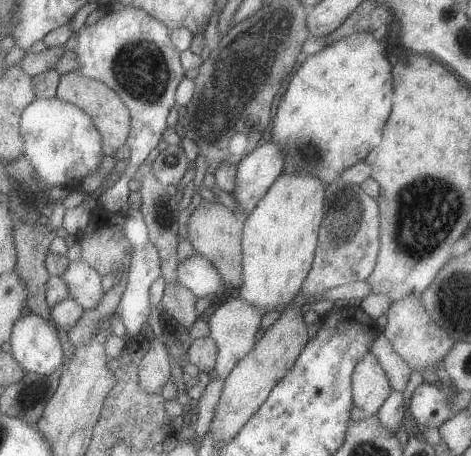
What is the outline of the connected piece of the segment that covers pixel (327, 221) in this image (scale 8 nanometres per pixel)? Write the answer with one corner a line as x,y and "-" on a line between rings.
341,178
329,182
324,207
315,258
301,289
302,297
308,297
306,305
317,303
319,297
334,287
367,280
376,267
380,253
379,203
368,197
361,185
346,183

